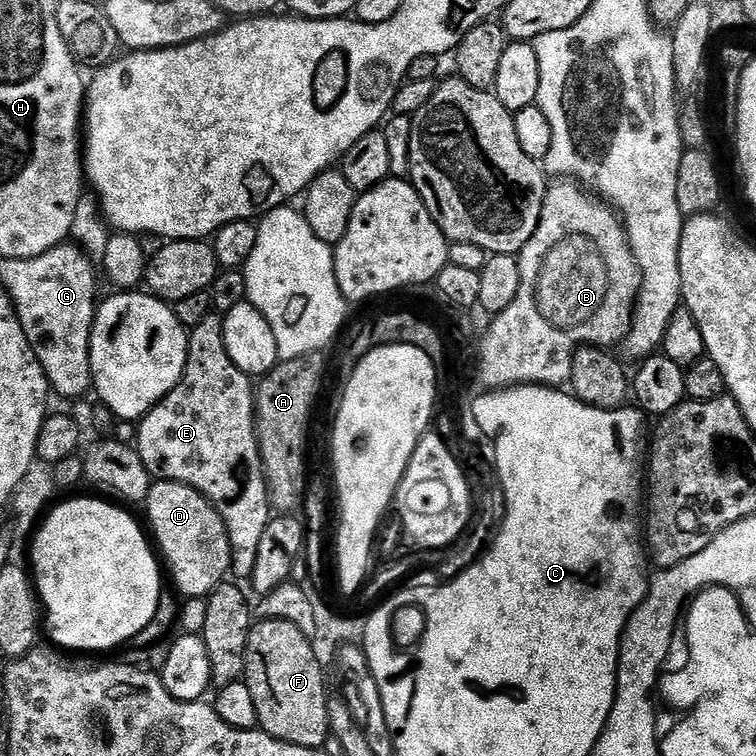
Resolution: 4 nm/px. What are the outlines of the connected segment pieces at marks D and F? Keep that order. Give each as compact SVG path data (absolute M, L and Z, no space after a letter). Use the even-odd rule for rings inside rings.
M156 480L151 485L146 501L149 524L147 527L150 532L152 527L151 535L154 537L155 547L167 571L168 568L172 571L172 580L184 598L207 597L219 584L225 583L227 576L224 575L232 568L232 540L228 537L228 528L224 525L223 518L220 517L221 509L219 507L216 509L200 492L203 491L199 487L180 484L176 480Z
M256 620L253 623L250 634L248 635L248 647L253 653L257 652L258 655L264 659L264 676L268 679L268 692L272 695L272 700L276 703L276 720L280 724L271 725L270 731L277 740L284 740L287 744L297 744L303 748L318 748L323 749L324 743L329 743L330 733L328 731L328 698L330 689L324 685L324 668L320 665L320 660L316 657L316 652L312 649L313 641L306 634L302 634L302 630L298 630L298 626L294 626L294 622L286 622L285 620Z

